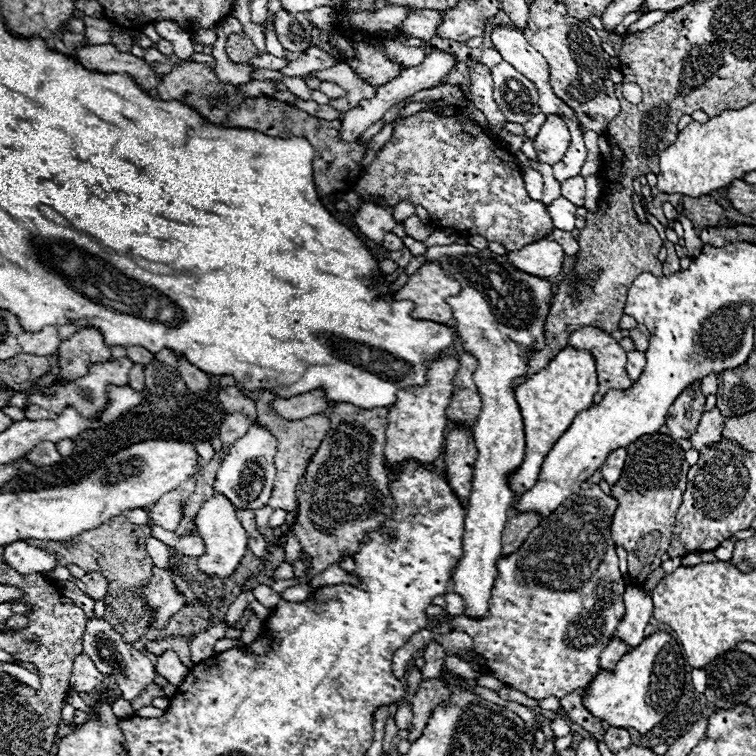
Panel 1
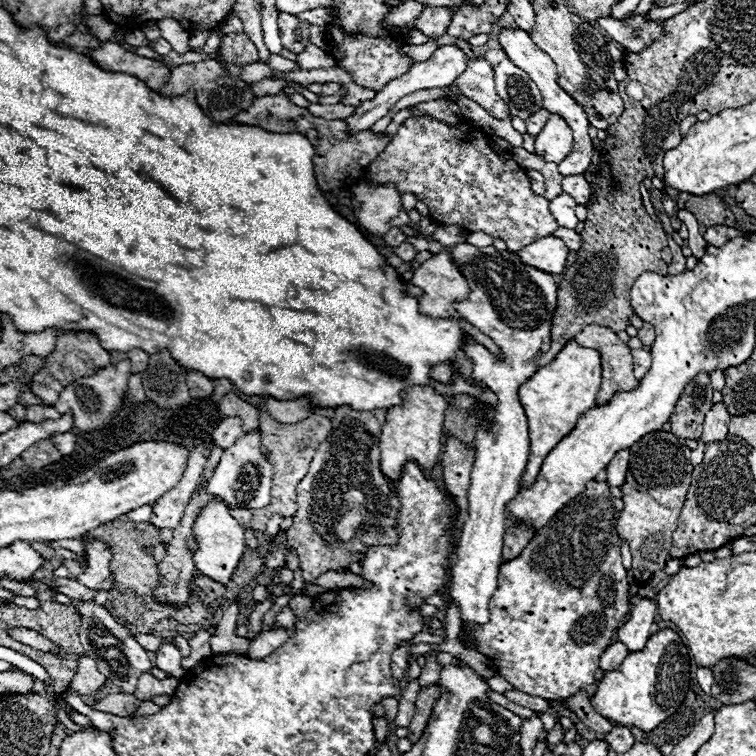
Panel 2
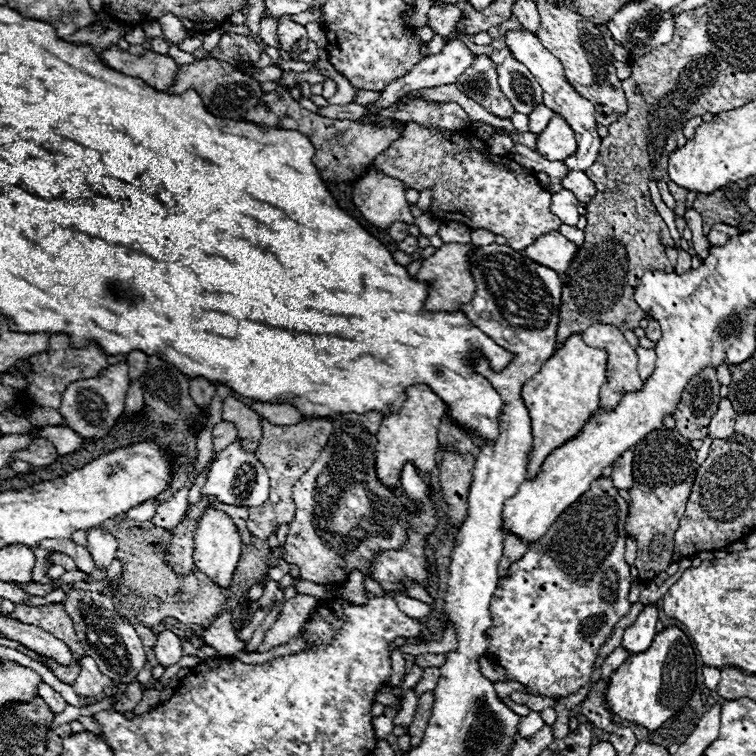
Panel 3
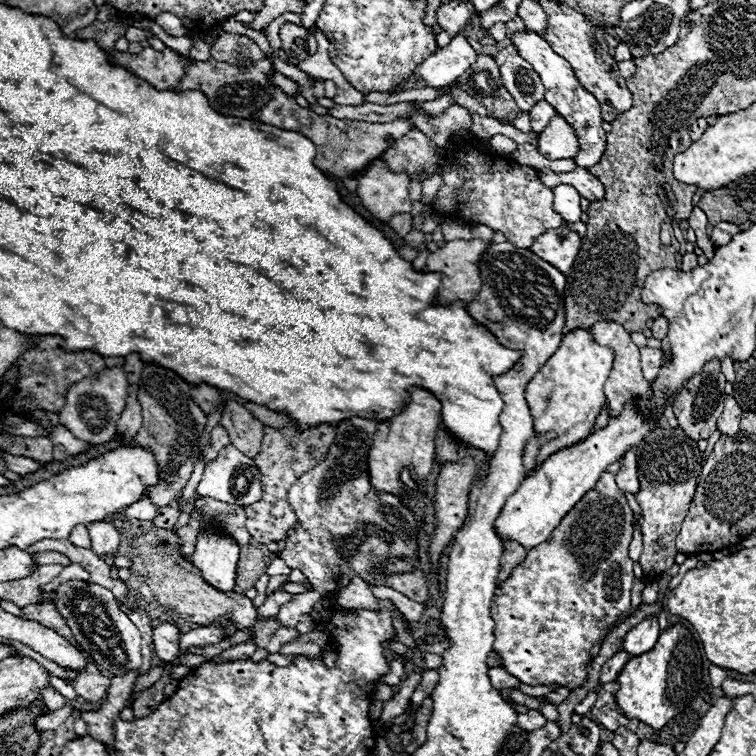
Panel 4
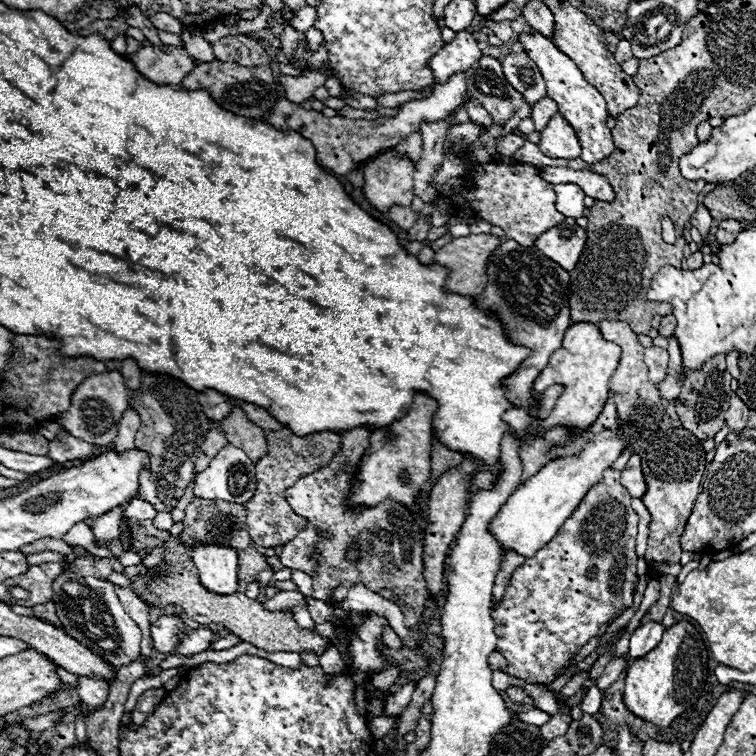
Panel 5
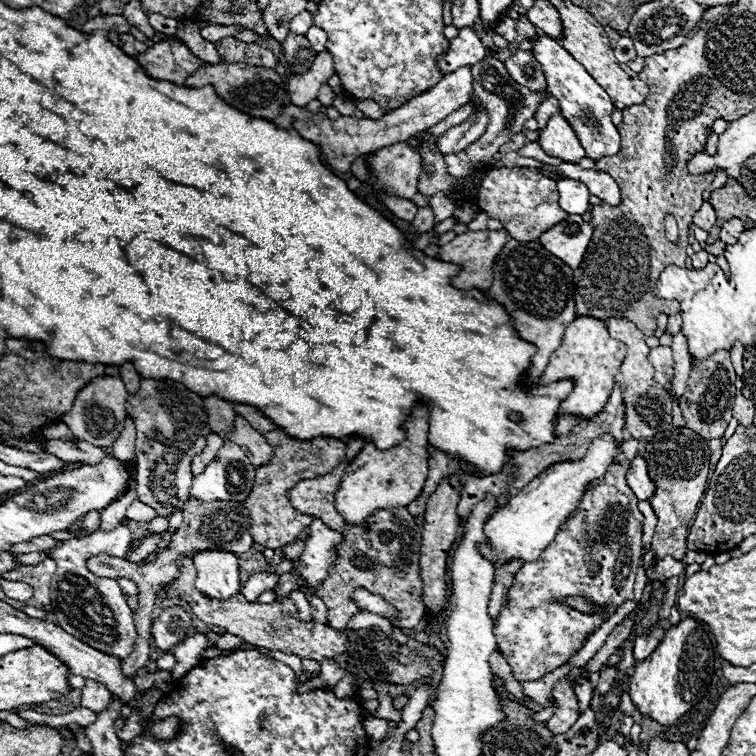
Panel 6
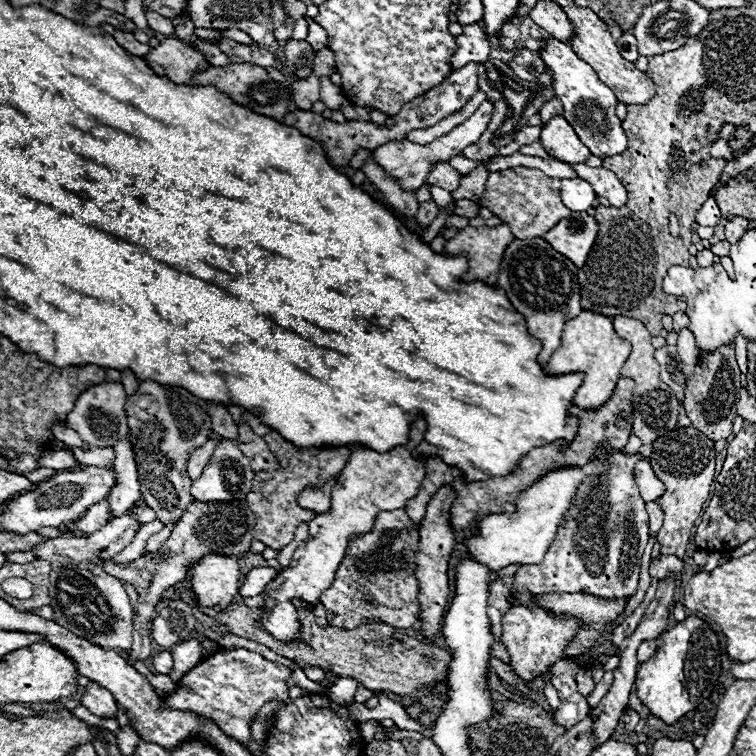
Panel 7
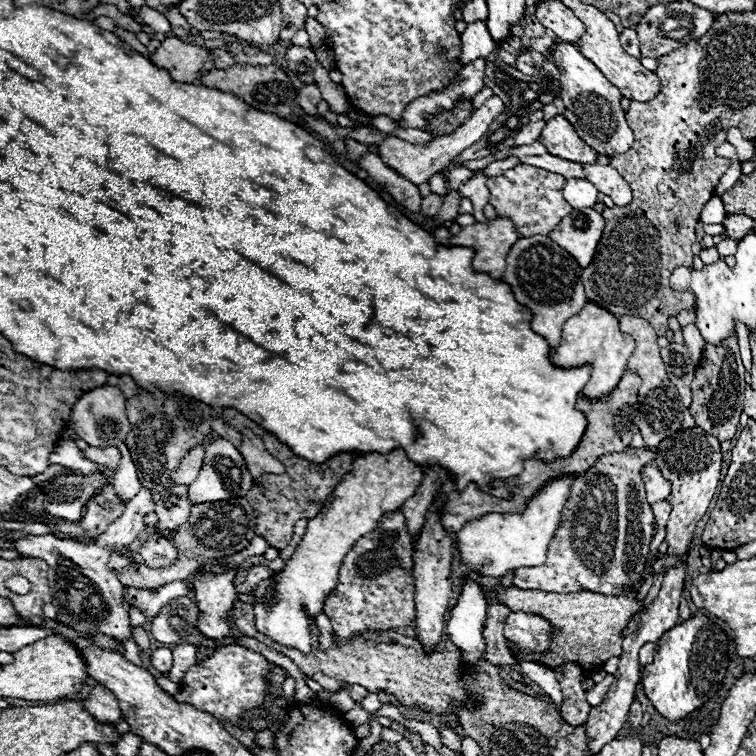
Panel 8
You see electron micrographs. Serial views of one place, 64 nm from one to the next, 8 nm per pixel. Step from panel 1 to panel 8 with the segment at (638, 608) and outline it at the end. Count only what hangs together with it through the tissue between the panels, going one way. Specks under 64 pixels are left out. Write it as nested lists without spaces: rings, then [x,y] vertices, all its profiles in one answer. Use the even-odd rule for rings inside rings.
[[[648,642],[648,644],[644,644],[642,648],[640,648],[640,664],[642,666],[646,666],[646,664],[650,664],[652,660],[654,660],[654,654],[656,654],[656,644],[654,642]]]

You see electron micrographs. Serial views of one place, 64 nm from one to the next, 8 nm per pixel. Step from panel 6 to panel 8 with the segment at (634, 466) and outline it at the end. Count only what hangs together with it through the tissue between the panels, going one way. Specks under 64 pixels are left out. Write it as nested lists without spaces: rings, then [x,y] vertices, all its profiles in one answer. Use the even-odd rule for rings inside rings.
[[[642,466],[642,482],[644,482],[644,490],[646,490],[646,500],[652,502],[660,502],[666,500],[670,494],[670,482],[662,478],[662,474],[658,472],[656,466]]]

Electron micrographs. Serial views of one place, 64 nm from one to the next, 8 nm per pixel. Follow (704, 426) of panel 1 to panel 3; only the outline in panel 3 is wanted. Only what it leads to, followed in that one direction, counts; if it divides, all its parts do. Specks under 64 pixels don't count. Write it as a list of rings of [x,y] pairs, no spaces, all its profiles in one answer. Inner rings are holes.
[[[726,398],[720,400],[718,412],[712,416],[712,420],[708,424],[708,436],[712,440],[714,438],[718,438],[718,440],[730,438],[734,434],[734,416],[736,416],[736,412],[734,412],[732,404]]]

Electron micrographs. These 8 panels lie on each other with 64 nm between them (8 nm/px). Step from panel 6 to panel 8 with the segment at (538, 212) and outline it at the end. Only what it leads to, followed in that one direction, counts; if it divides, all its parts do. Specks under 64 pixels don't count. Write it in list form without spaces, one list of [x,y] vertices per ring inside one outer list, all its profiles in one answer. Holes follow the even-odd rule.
[[[518,164],[514,170],[506,170],[502,176],[492,176],[486,180],[486,186],[490,188],[488,202],[494,206],[498,216],[512,220],[520,236],[528,238],[534,234],[548,234],[560,224],[564,216],[572,212],[570,204],[566,204],[562,198],[564,182],[566,178],[560,174],[552,174],[528,164]]]

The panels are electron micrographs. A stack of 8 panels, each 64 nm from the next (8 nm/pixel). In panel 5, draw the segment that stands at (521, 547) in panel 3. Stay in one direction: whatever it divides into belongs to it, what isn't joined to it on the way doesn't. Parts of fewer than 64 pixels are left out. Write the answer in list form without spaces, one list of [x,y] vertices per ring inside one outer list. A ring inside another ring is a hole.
[[[506,552],[504,558],[502,558],[502,566],[498,570],[498,576],[496,576],[496,586],[494,586],[494,604],[500,602],[508,582],[510,582],[510,576],[512,572],[524,564],[524,558],[518,554],[518,552]]]

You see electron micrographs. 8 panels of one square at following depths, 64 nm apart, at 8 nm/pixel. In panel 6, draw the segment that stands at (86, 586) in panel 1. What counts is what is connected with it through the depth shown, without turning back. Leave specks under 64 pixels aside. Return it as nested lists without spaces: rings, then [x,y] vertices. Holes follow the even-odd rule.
[[[136,482],[130,484],[130,492],[126,492],[124,496],[118,498],[118,502],[110,504],[110,508],[106,508],[102,512],[102,520],[100,520],[100,530],[114,530],[126,516],[126,508],[136,500]]]

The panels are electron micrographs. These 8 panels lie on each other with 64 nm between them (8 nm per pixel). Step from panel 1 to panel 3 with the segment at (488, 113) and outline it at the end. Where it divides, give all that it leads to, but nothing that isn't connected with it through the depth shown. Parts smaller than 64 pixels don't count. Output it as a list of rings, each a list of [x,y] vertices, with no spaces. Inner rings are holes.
[[[476,56],[470,68],[458,76],[456,86],[498,118],[510,118],[514,114],[512,104],[498,88],[496,64],[488,56]]]

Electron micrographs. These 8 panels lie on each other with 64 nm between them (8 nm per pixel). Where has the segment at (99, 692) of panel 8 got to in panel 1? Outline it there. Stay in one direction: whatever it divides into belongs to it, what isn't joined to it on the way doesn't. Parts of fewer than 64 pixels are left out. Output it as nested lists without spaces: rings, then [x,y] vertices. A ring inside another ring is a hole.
[[[80,654],[74,660],[74,668],[72,668],[72,676],[70,676],[72,690],[90,694],[90,692],[96,692],[100,688],[102,680],[104,680],[104,674],[98,672],[94,662],[86,654]]]

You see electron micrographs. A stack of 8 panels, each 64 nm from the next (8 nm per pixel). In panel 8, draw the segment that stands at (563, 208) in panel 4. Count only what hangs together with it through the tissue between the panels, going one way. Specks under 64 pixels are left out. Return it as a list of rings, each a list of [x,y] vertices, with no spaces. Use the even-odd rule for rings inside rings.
[[[568,178],[562,196],[572,208],[592,208],[598,202],[598,190],[584,178]]]

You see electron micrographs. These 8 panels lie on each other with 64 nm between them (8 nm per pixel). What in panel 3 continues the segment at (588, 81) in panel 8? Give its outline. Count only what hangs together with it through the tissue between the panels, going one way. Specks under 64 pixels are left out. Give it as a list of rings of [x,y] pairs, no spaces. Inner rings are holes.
[[[508,30],[504,34],[504,40],[506,40],[506,46],[510,48],[512,56],[522,62],[530,72],[532,76],[538,80],[538,84],[542,86],[544,90],[544,104],[560,114],[568,124],[570,128],[574,130],[574,136],[576,136],[576,142],[578,142],[578,148],[574,152],[572,158],[566,158],[564,164],[568,166],[570,172],[574,170],[582,170],[586,172],[598,158],[598,152],[600,152],[600,136],[596,132],[596,122],[594,122],[594,106],[588,102],[588,100],[582,100],[578,96],[578,92],[574,92],[574,88],[570,88],[570,84],[566,84],[564,80],[564,68],[560,64],[558,58],[554,58],[550,52],[546,52],[546,48],[542,48],[542,44],[538,42],[538,38],[526,30]]]

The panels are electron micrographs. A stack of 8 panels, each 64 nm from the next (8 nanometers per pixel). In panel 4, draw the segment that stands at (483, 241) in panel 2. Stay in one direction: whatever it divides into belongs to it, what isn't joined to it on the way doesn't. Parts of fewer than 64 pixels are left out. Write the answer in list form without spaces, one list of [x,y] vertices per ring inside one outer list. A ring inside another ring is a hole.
[[[482,224],[471,226],[471,234],[473,239],[481,239],[486,242],[492,242],[493,230]]]

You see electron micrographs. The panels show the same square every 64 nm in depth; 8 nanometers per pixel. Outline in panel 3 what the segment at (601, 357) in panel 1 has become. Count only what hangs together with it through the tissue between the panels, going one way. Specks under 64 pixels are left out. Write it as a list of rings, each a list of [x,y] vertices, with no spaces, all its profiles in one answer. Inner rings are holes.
[[[592,324],[590,328],[586,328],[582,334],[582,340],[588,344],[588,346],[594,346],[594,348],[602,348],[606,350],[608,354],[608,368],[606,368],[606,382],[602,384],[602,392],[600,392],[600,404],[602,408],[606,410],[612,410],[618,400],[626,394],[626,392],[636,392],[644,386],[644,380],[638,376],[638,370],[636,370],[636,352],[634,348],[624,340],[622,332],[614,326],[608,326],[608,324]]]

